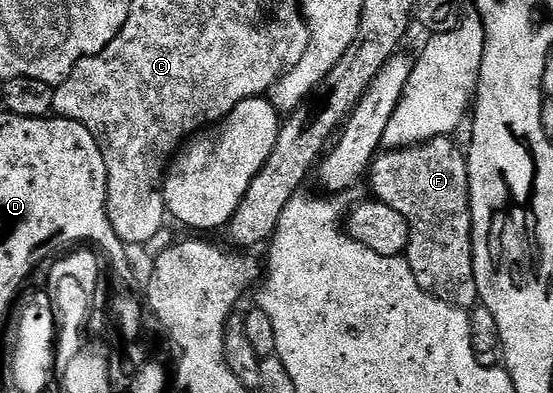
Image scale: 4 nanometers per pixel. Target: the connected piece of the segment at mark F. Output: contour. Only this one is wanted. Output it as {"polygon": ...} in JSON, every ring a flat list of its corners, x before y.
{"polygon":[[450,136,427,138,411,146,383,149,368,167,368,179,374,189,373,197,404,216,408,226,404,257,412,268,412,276,416,276,416,284,448,304,470,308,479,301,470,236,470,181,463,147,454,140]]}

